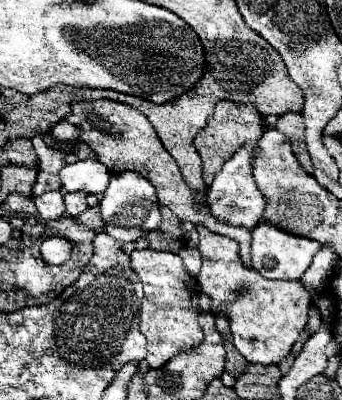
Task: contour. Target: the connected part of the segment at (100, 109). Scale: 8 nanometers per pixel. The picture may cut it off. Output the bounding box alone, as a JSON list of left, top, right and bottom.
[69,99,251,267]

